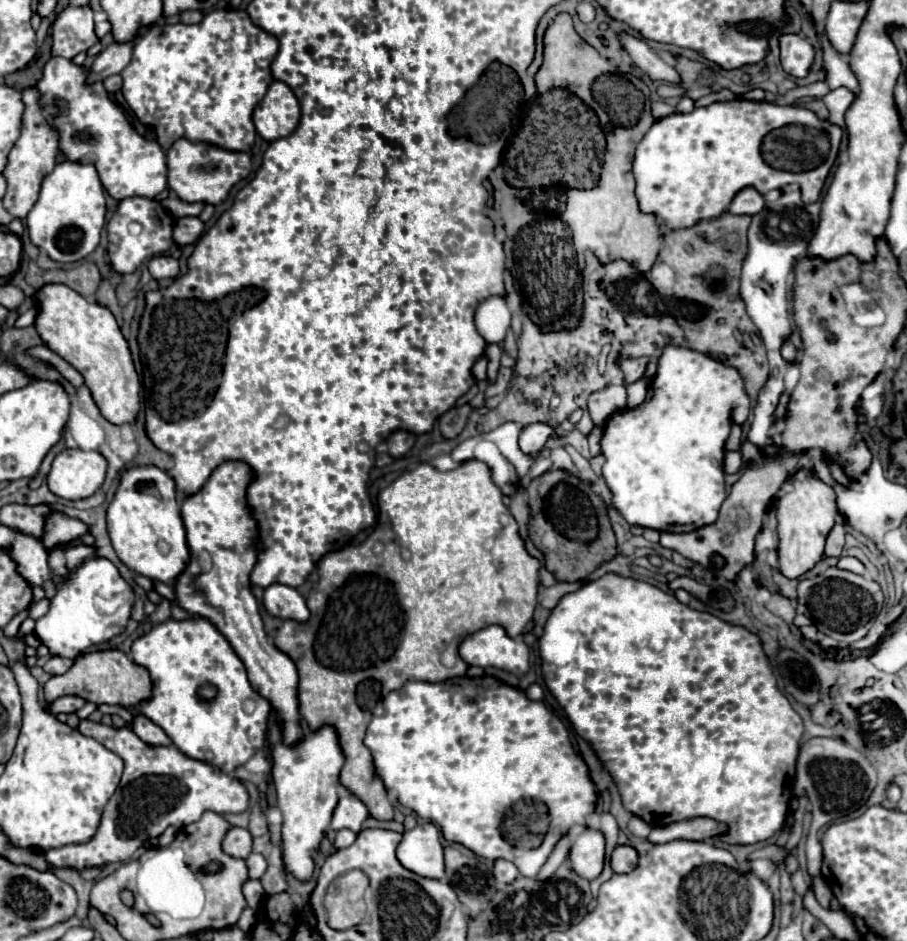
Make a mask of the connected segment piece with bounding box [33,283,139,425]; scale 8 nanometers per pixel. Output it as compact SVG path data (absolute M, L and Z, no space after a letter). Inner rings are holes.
M45 283L33 295L33 303L37 309L35 329L39 337L85 377L85 385L91 389L103 417L117 425L133 423L139 411L139 377L113 313L61 283Z

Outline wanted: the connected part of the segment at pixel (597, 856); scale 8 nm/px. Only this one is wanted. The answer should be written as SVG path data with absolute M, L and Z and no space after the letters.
M585 829L571 847L571 867L585 879L597 879L605 863L605 837L601 831Z

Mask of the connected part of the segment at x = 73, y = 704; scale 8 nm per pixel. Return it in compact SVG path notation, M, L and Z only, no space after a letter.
M59 697L59 699L55 699L53 703L49 703L47 711L49 711L51 715L59 715L59 713L69 715L69 713L75 713L75 711L81 709L81 707L83 707L83 699L81 699L81 697Z

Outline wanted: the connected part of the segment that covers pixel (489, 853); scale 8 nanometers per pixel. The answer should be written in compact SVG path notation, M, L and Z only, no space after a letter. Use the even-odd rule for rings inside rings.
M487 675L453 677L443 683L413 681L405 683L401 691L391 691L383 707L385 713L371 719L365 737L365 745L373 755L375 775L387 791L397 793L401 805L437 823L449 843L461 843L483 859L507 859L517 865L521 875L535 877L559 839L575 825L585 825L597 807L595 781L583 757L575 753L567 727L541 701L527 699L517 687L503 685ZM501 835L537 849L515 847Z

